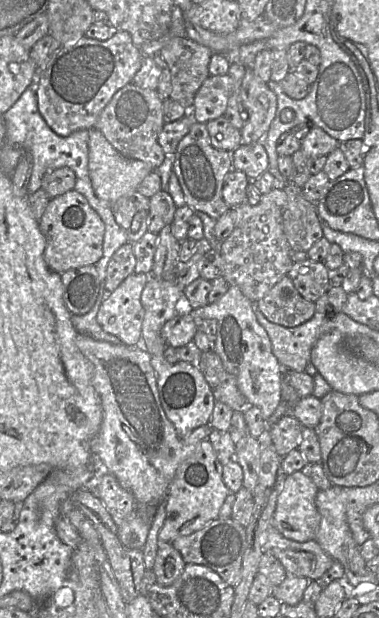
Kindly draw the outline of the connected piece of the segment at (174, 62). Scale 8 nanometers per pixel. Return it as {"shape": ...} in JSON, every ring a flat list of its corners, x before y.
{"shape":[[172,36,166,40,160,50,161,57,166,61,170,74,172,90,170,99,178,101,184,108,194,105,194,99,202,83,210,76,209,63,213,52,188,37]]}

